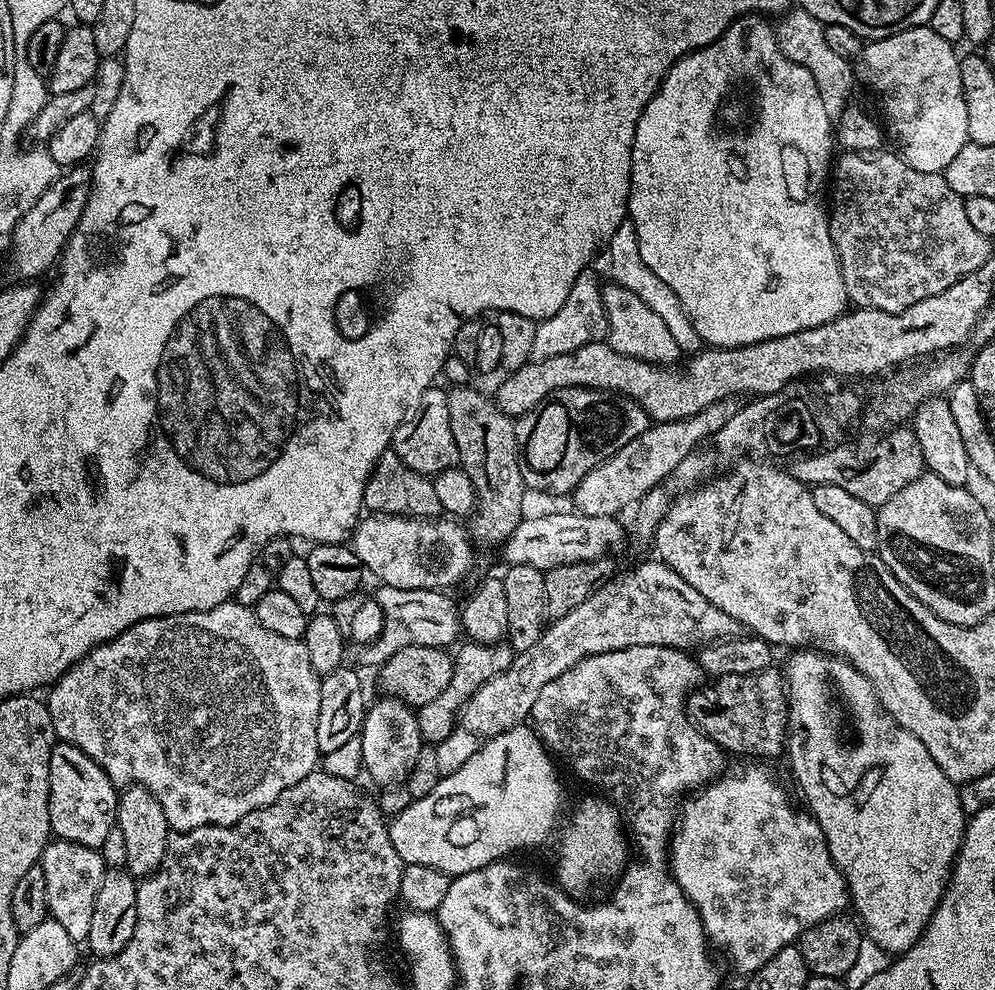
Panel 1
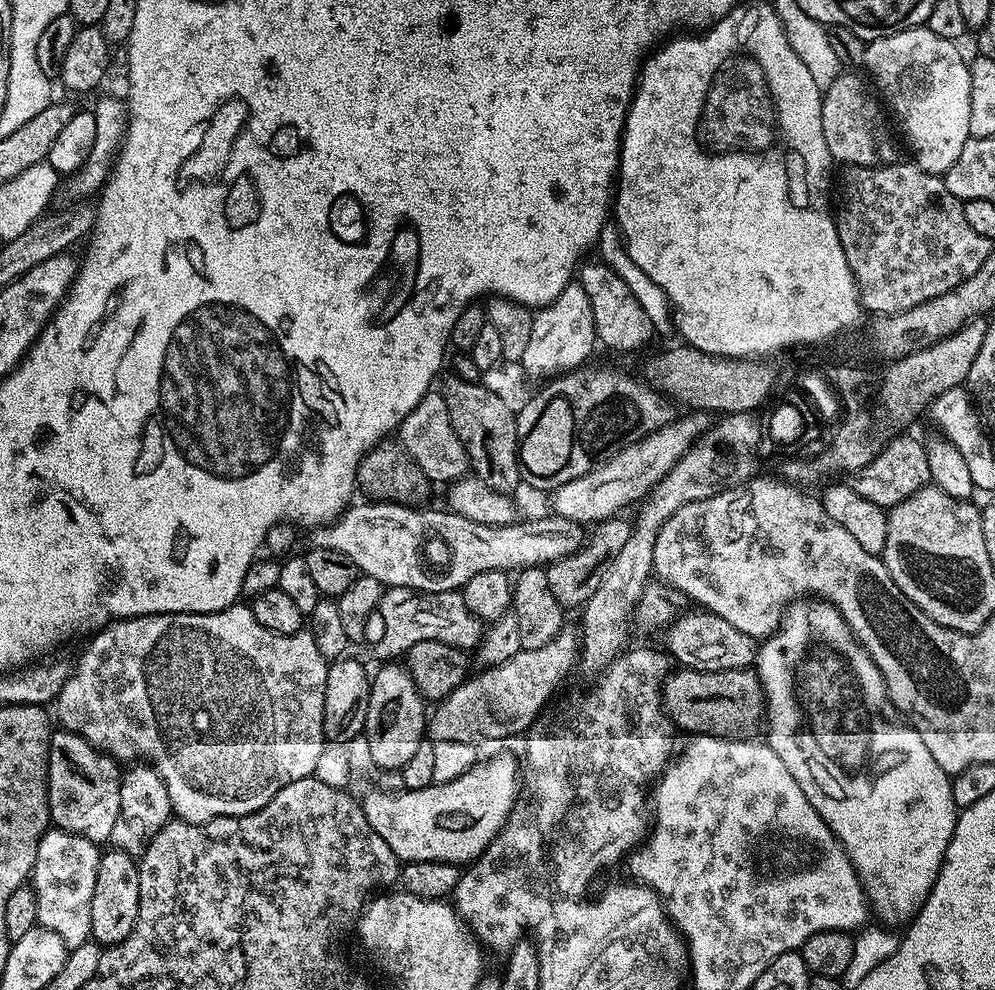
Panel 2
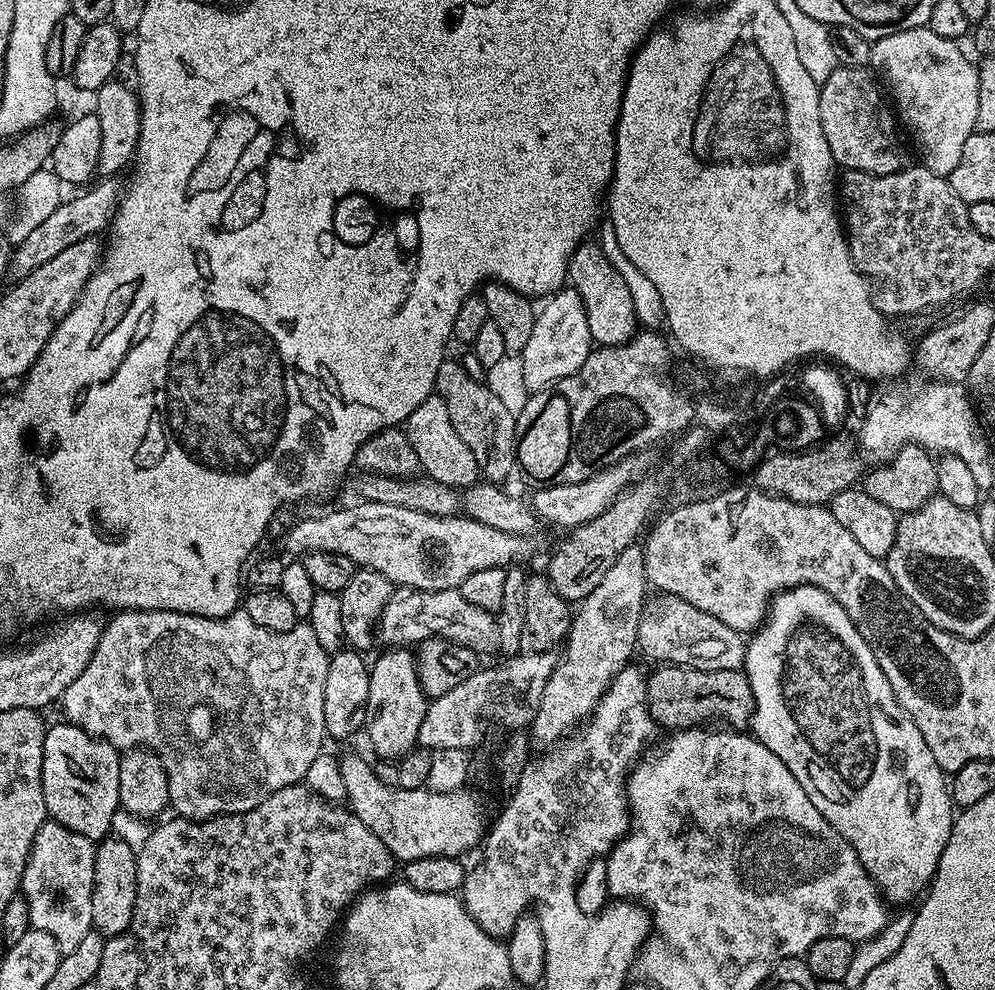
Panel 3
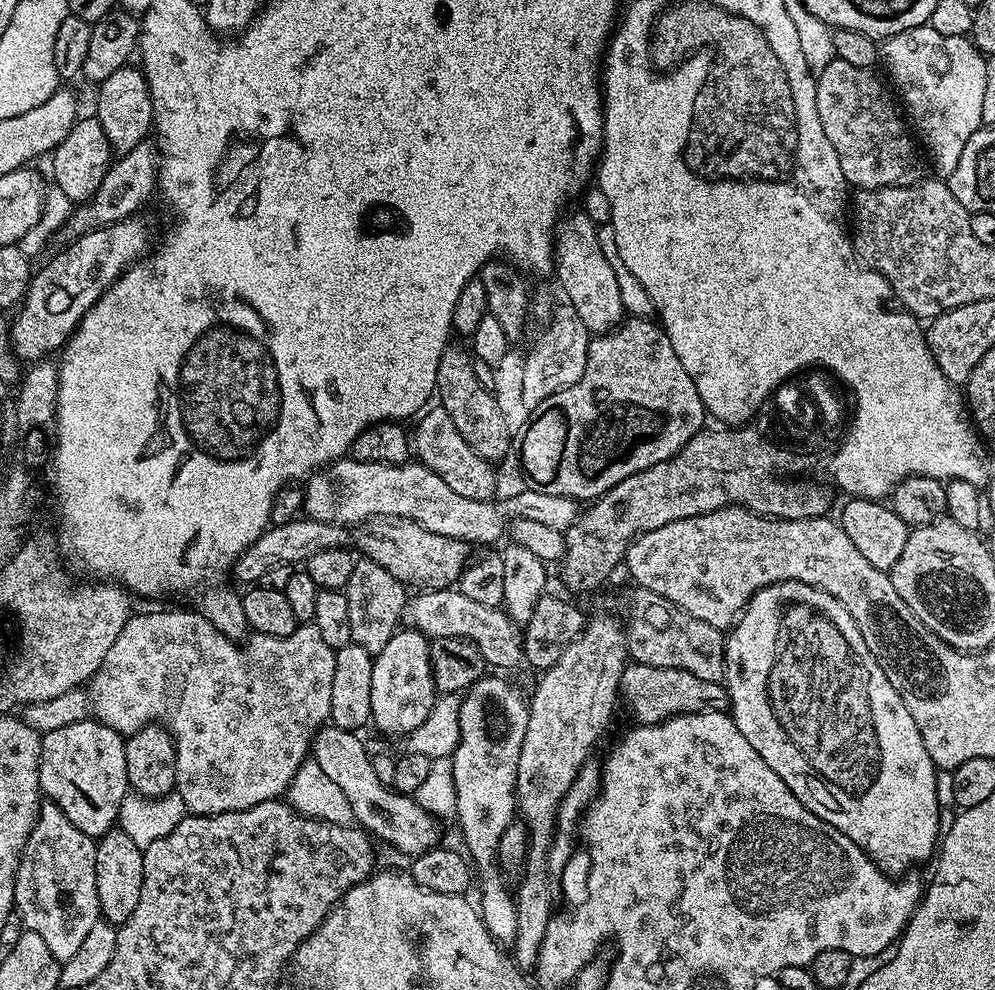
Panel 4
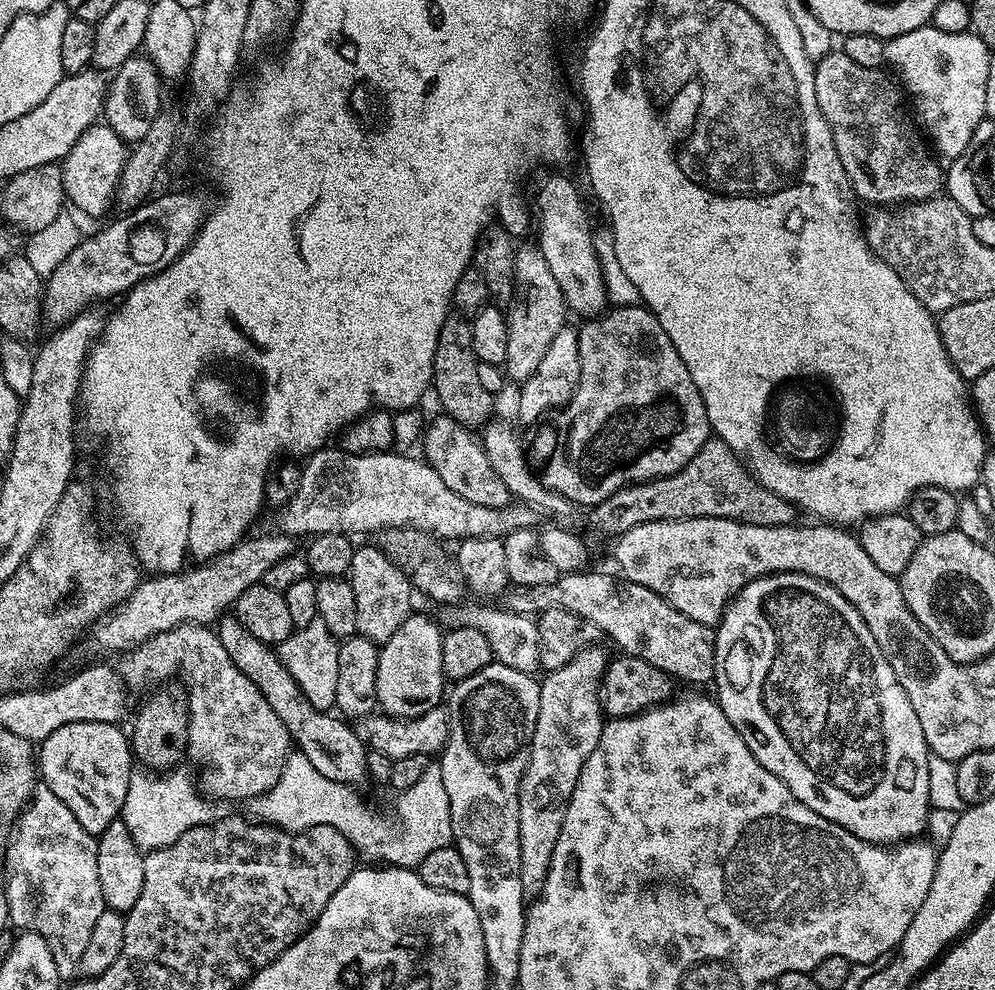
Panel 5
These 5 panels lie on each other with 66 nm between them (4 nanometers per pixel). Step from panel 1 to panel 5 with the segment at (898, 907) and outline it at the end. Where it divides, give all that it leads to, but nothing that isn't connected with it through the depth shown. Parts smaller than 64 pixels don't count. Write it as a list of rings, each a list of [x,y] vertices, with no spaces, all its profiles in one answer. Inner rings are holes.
[[[776,572],[772,576],[760,576],[744,585],[728,602],[724,615],[720,617],[714,628],[716,646],[716,671],[714,673],[714,699],[726,714],[730,726],[746,742],[750,754],[770,774],[774,774],[788,787],[814,814],[822,814],[830,822],[850,830],[858,838],[871,844],[895,846],[905,840],[921,835],[920,832],[928,824],[929,785],[927,782],[927,764],[930,757],[928,744],[922,734],[922,725],[918,723],[918,714],[914,714],[914,706],[910,706],[910,698],[902,686],[898,686],[898,678],[894,678],[894,670],[886,658],[882,658],[882,650],[878,650],[878,642],[874,642],[874,634],[866,630],[866,622],[862,622],[862,614],[854,610],[854,606],[838,590],[813,576],[803,576],[800,572]]]

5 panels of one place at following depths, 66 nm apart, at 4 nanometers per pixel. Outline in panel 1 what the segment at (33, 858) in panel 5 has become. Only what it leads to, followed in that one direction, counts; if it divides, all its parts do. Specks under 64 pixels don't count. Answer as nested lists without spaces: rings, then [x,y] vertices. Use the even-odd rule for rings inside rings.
[[[53,839],[40,855],[39,867],[46,874],[46,902],[48,915],[66,929],[66,934],[78,942],[87,941],[90,934],[90,918],[94,914],[94,898],[98,898],[98,886],[102,886],[106,863],[95,848],[87,848],[78,842]]]

